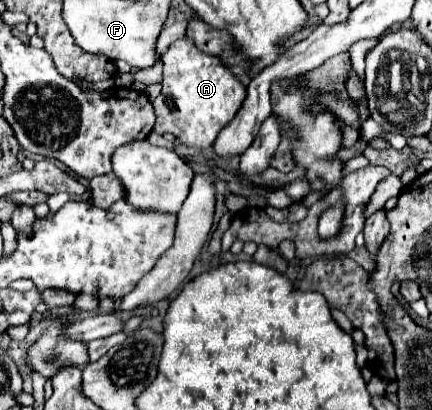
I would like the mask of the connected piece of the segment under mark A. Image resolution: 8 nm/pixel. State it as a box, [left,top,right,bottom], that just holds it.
[154,38,246,150]

